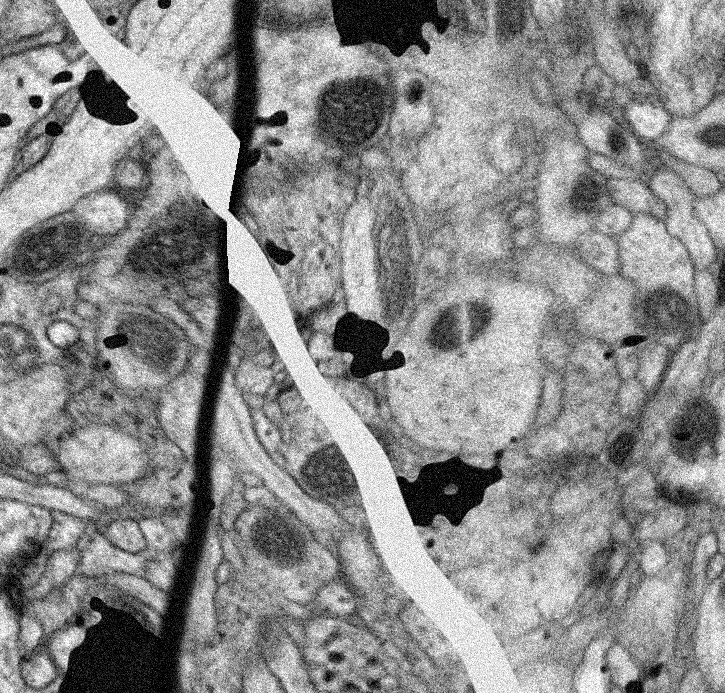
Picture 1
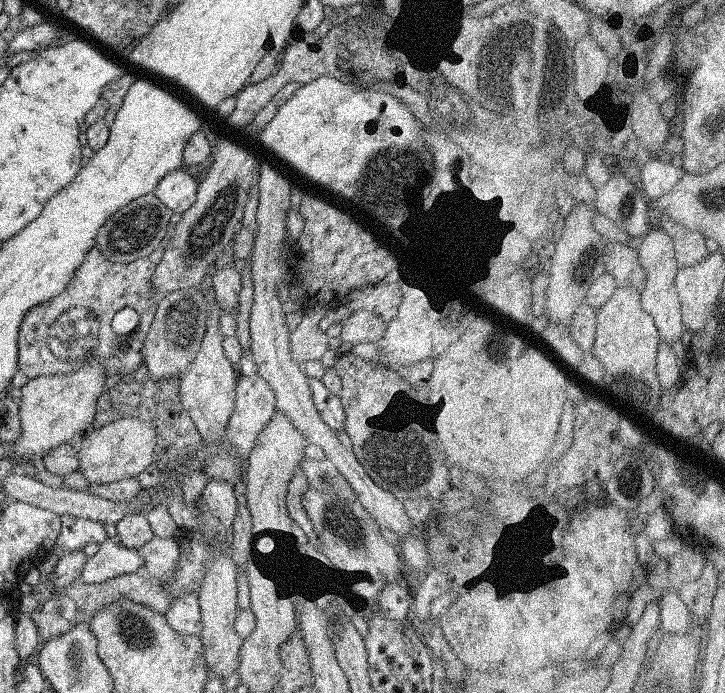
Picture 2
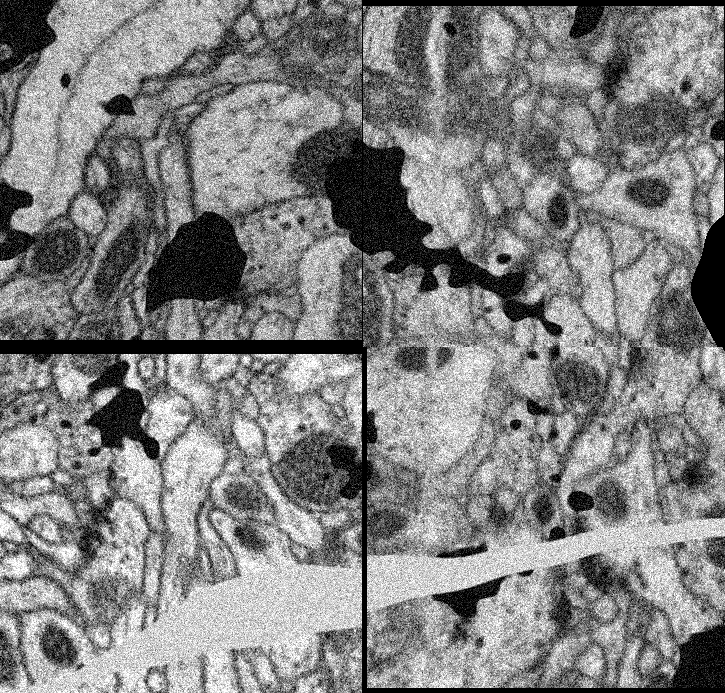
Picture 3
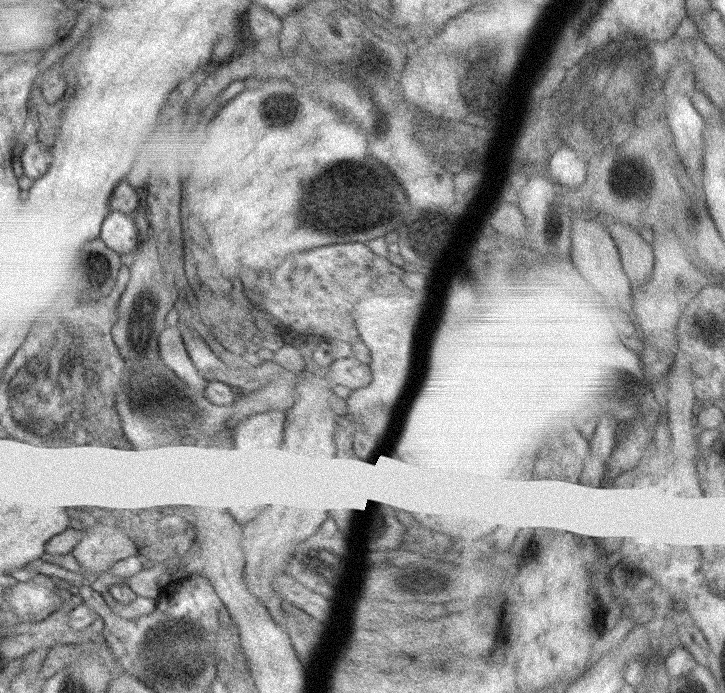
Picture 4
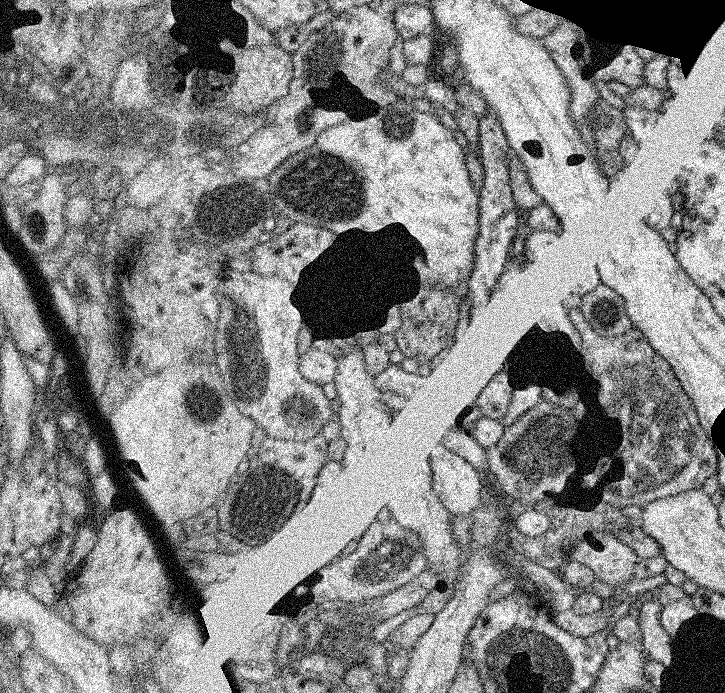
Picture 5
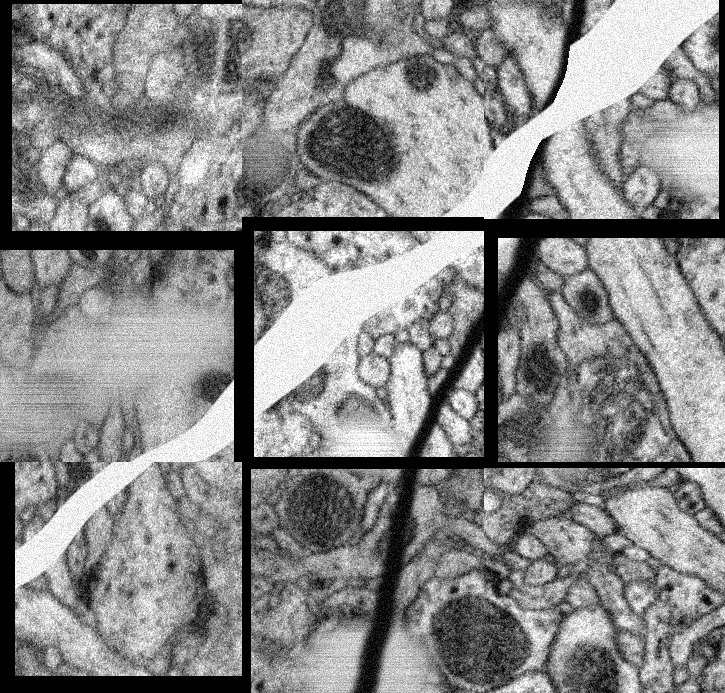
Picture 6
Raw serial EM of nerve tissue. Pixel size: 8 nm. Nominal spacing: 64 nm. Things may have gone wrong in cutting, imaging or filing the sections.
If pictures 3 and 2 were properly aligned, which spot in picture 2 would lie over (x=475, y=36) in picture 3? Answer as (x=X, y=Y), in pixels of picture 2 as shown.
(x=572, y=73)

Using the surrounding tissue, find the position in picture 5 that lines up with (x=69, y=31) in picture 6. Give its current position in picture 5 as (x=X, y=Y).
(x=39, y=33)

